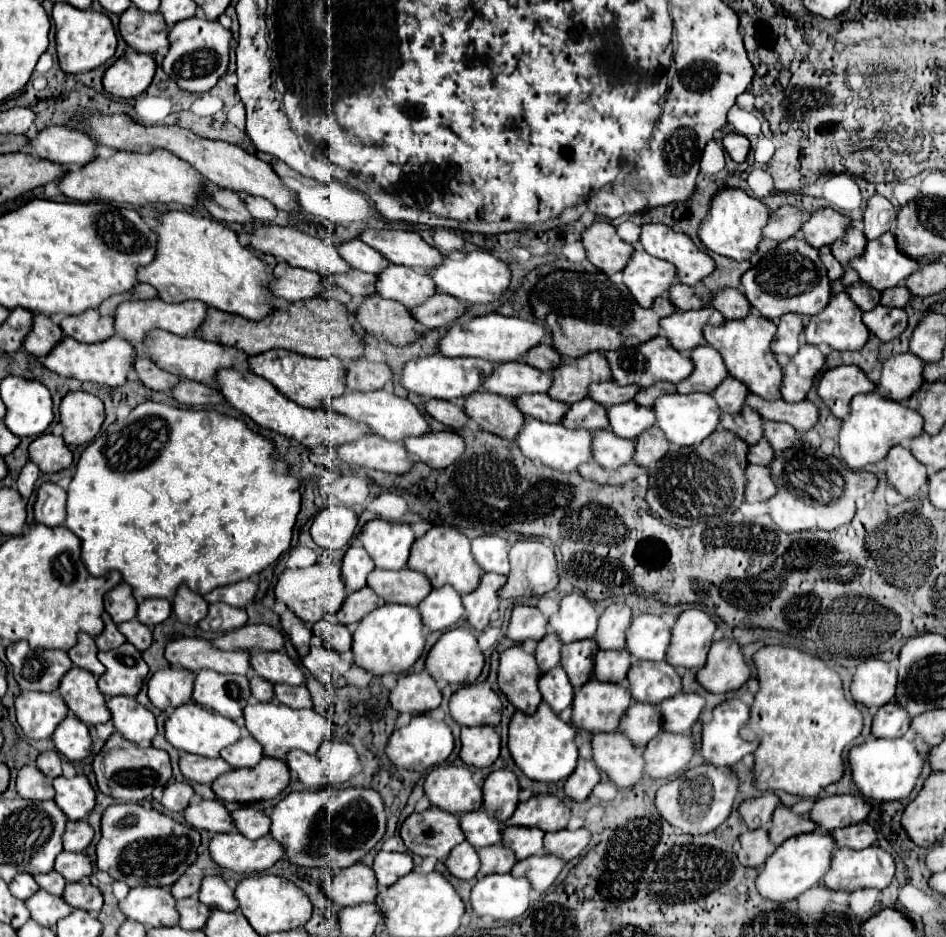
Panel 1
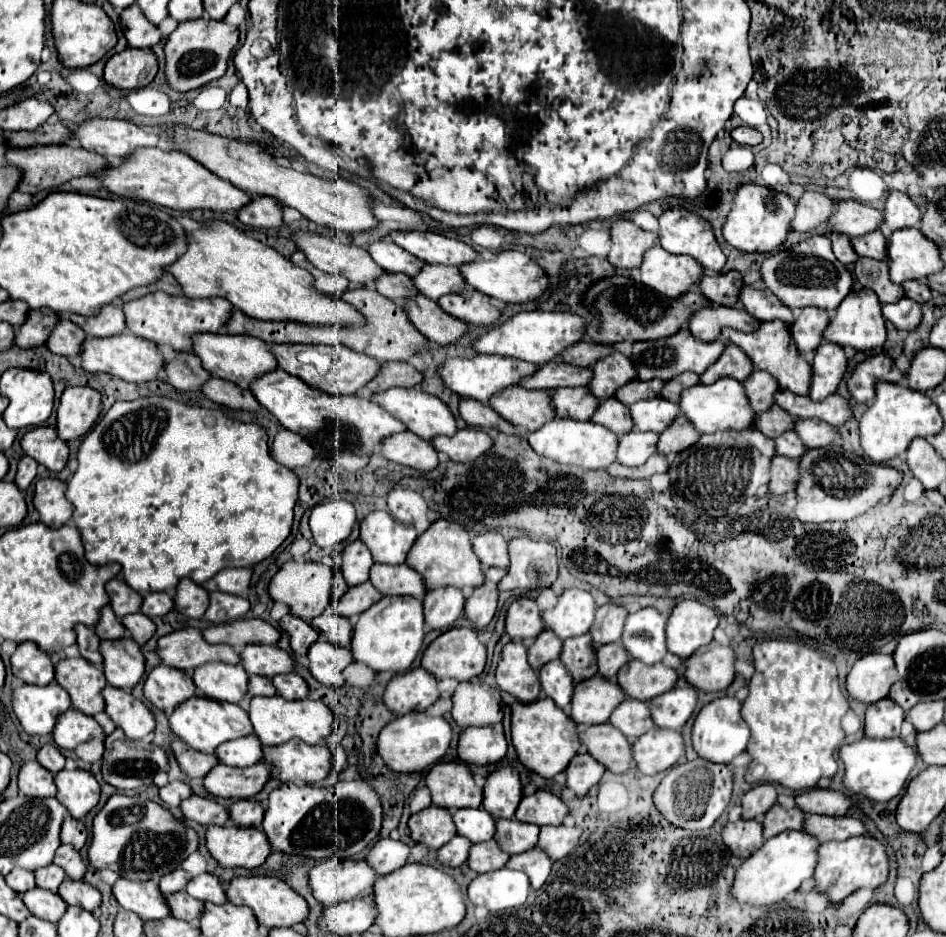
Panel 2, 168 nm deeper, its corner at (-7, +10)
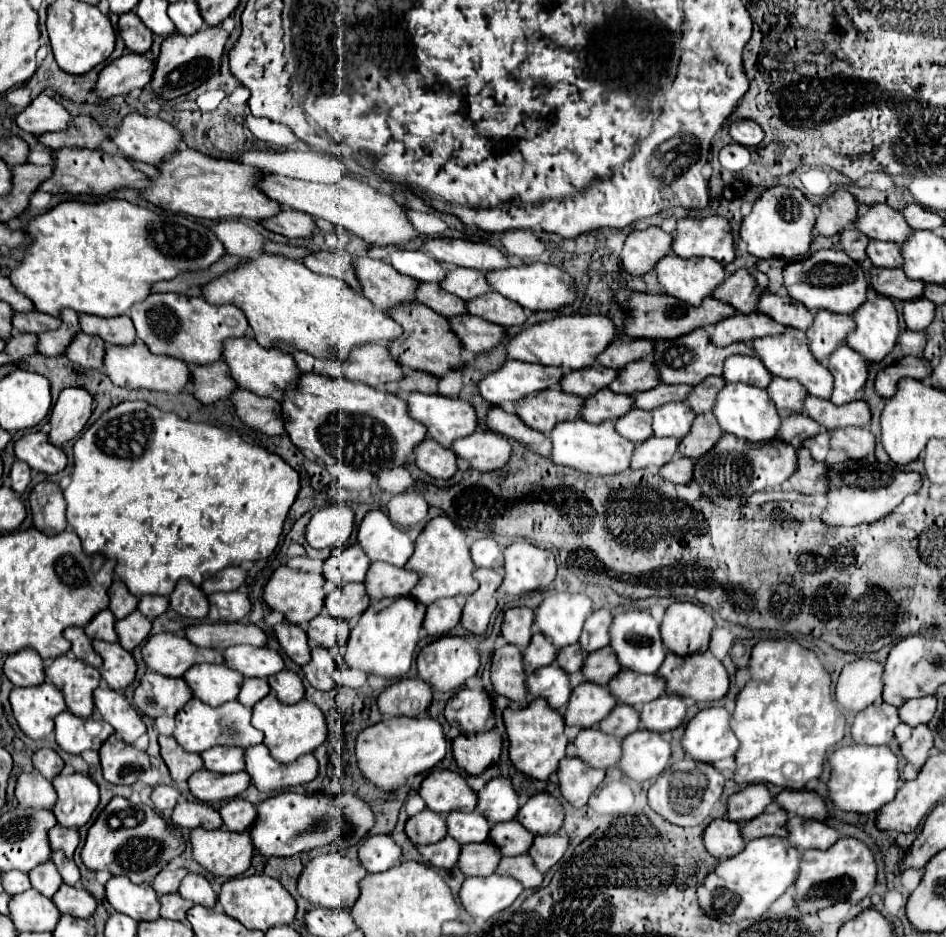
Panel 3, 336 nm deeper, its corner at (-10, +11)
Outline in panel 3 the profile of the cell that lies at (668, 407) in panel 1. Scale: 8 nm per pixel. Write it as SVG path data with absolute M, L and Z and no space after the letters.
M727 383L717 393L717 399L713 405L713 415L725 433L733 433L747 441L771 441L773 437L777 437L777 429L781 423L767 391L747 385L747 383Z

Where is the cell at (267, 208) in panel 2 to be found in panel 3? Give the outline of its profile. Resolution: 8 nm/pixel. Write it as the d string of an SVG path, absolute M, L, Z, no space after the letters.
M281 209L275 217L271 219L263 219L261 225L267 231L285 235L285 237L309 237L313 233L313 217L301 211L293 211L293 209Z

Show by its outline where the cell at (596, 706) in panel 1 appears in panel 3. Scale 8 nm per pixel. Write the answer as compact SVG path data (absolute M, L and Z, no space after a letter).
M589 681L581 683L571 693L569 707L565 713L565 723L579 727L595 727L611 713L615 705L617 699L611 695L607 687Z

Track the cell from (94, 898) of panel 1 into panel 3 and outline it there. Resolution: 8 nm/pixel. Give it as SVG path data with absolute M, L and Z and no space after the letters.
M61 885L59 891L53 895L53 903L61 913L69 913L73 917L85 917L85 919L91 917L97 907L97 901L93 899L93 895L89 895L89 891L71 885Z

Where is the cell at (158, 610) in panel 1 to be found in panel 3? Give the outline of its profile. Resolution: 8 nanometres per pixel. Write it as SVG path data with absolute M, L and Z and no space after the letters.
M147 595L147 597L141 597L137 609L147 617L147 619L155 619L159 615L163 615L169 607L169 601L167 597L159 597L159 595Z

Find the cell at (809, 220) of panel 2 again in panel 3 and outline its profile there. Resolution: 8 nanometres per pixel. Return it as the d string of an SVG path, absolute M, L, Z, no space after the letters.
M837 189L819 205L819 215L815 219L815 233L831 237L853 225L859 203L855 197L843 189Z

